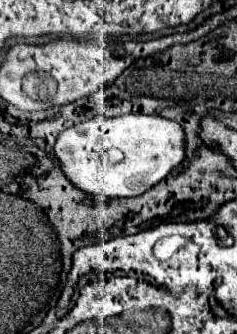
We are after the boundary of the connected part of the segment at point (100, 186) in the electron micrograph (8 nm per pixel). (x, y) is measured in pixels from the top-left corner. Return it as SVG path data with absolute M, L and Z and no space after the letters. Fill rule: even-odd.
M142 113L94 117L78 123L58 135L52 153L76 189L104 199L146 193L186 157L182 127L176 121Z

